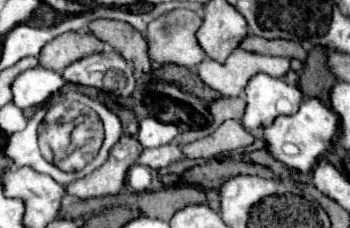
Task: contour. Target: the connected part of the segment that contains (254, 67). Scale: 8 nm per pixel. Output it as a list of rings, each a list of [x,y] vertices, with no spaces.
[[[234,49],[224,63],[216,63],[212,59],[204,59],[198,65],[198,77],[222,93],[224,97],[240,97],[246,89],[246,83],[256,73],[268,73],[272,77],[284,77],[290,69],[288,57],[270,57],[258,55],[244,49]]]

